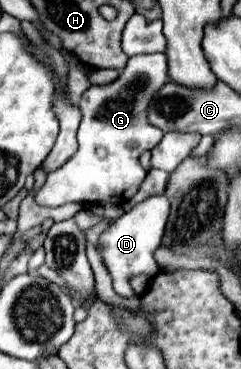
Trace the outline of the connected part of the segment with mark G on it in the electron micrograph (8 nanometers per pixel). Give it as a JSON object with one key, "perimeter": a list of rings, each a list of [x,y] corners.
{"perimeter":[[[164,54],[132,56],[120,76],[104,86],[90,86],[78,106],[82,122],[78,128],[78,152],[46,178],[34,200],[42,206],[60,206],[68,202],[80,204],[124,204],[140,188],[146,170],[140,166],[144,150],[152,150],[164,132],[150,124],[148,108],[158,90],[168,82],[168,62]]]}

